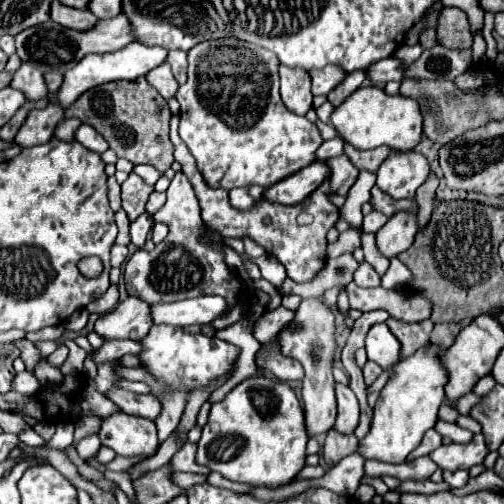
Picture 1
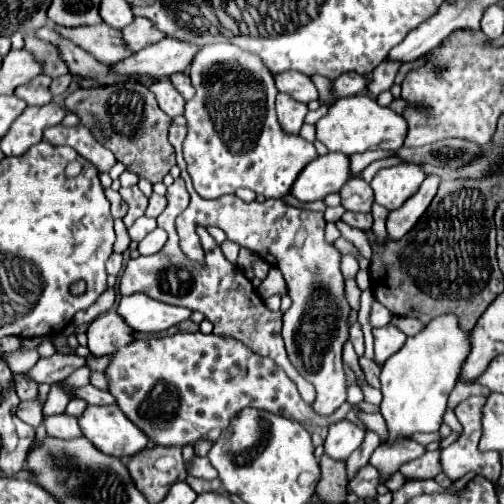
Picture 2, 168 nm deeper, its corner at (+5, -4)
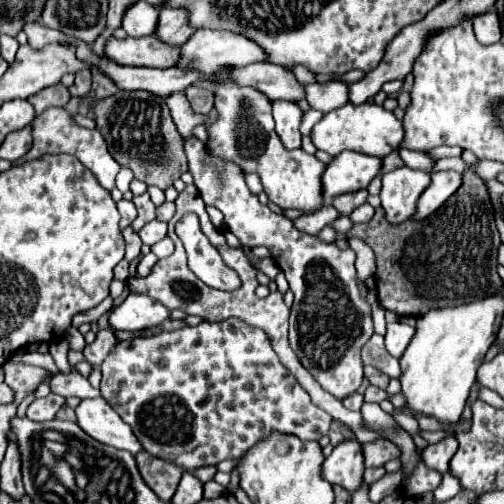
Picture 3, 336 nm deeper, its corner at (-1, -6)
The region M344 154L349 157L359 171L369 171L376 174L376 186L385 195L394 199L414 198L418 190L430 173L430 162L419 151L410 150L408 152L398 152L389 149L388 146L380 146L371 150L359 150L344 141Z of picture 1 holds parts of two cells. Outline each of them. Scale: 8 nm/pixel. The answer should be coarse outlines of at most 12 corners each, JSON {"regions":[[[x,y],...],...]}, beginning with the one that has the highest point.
{"regions":[[[344,141],[344,154],[359,171],[375,174],[388,146],[359,150]],[[419,151],[390,152],[376,186],[394,199],[414,198],[427,180]]]}

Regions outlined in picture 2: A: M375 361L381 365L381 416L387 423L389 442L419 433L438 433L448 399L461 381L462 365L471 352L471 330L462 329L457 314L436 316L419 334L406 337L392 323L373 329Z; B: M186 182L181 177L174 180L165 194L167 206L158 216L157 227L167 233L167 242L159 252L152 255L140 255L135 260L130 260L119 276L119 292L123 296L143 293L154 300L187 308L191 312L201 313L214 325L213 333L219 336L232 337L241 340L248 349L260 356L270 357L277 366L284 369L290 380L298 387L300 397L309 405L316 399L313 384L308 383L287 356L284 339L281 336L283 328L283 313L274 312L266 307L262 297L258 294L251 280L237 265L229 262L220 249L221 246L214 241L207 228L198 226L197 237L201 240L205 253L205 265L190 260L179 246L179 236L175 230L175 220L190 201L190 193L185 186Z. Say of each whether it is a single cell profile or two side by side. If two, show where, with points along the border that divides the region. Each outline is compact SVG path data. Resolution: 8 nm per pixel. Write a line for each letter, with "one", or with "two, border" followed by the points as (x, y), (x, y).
A: two, border (407, 337), (405, 342), (381, 365)
B: one

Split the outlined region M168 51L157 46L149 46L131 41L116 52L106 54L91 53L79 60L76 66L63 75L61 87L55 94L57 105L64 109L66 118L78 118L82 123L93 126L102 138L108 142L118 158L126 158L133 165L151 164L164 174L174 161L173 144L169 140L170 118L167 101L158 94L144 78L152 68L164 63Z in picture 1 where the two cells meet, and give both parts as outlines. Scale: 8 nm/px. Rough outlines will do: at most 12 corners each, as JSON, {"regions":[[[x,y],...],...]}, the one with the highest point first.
{"regions":[[[131,41],[116,52],[91,53],[63,75],[62,109],[83,92],[145,77],[168,51]],[[141,76],[83,92],[64,112],[118,158],[164,174],[167,101]]]}

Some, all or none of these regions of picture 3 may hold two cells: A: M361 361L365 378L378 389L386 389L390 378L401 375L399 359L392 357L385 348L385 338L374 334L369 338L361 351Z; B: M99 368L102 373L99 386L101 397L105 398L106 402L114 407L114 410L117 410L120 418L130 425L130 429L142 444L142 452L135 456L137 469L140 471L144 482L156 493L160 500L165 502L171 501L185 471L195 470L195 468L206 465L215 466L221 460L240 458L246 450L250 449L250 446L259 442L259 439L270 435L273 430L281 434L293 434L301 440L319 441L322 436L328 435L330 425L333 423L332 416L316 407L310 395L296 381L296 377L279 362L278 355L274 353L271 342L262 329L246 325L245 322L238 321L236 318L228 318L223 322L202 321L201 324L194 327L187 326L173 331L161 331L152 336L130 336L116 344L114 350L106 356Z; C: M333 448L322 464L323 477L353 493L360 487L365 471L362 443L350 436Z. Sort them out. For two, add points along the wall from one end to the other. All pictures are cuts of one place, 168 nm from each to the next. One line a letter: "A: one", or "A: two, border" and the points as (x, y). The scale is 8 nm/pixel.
A: two, border (363, 365), (373, 365), (391, 377)
B: two, border (143, 450), (146, 449), (156, 457), (172, 461), (184, 471)
C: one

